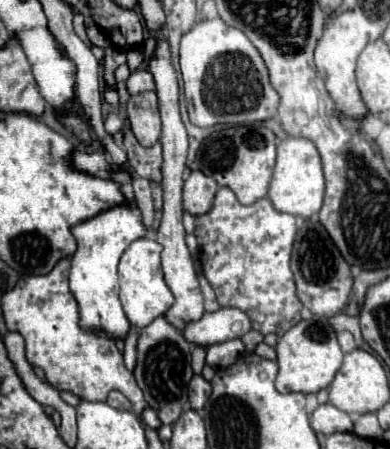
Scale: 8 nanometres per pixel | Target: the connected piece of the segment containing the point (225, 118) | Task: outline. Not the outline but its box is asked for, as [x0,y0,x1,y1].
[180,18,280,126]

